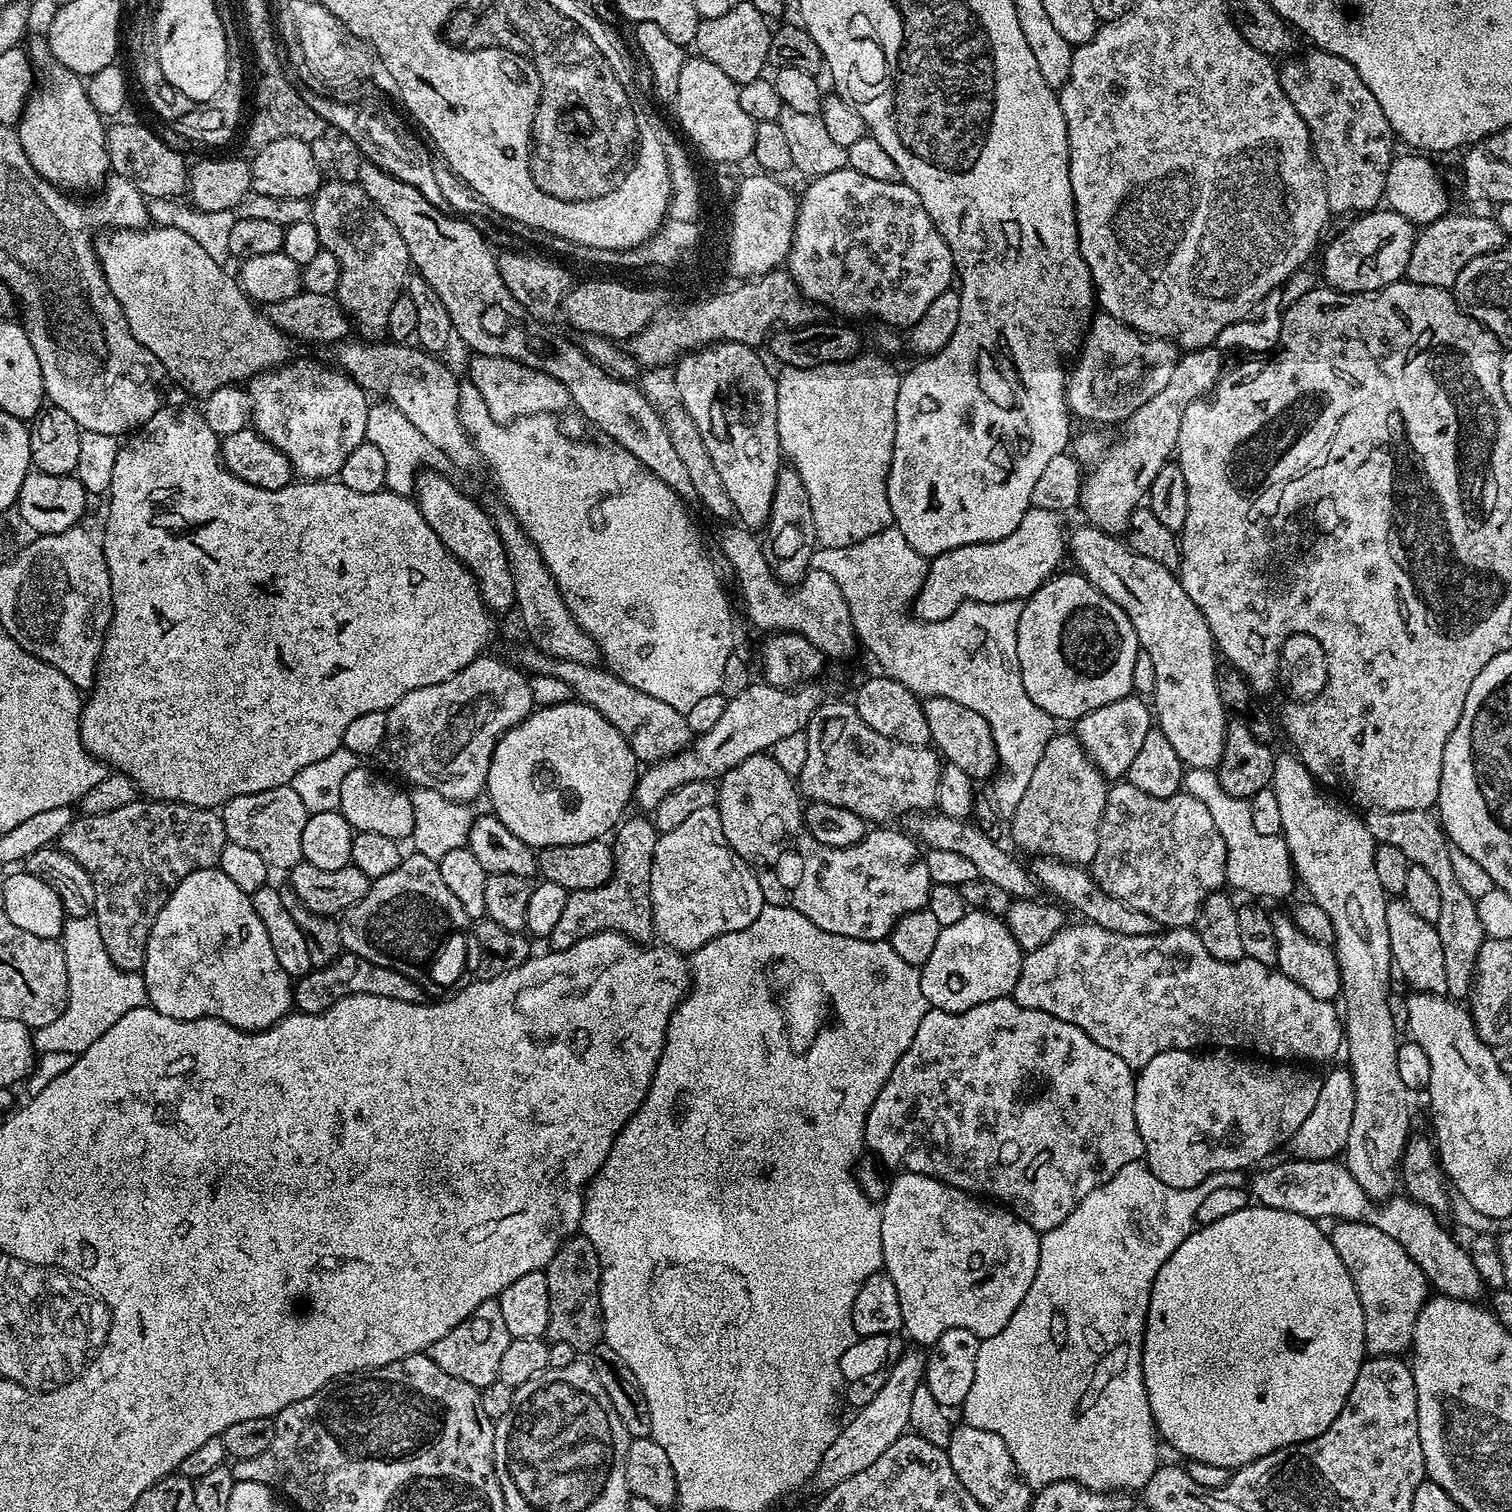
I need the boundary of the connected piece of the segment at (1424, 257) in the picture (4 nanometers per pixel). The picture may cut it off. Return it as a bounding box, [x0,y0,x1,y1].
[1406,214,1505,289]

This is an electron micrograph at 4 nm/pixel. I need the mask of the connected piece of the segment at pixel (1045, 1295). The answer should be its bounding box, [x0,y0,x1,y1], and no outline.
[962,1159,1221,1494]

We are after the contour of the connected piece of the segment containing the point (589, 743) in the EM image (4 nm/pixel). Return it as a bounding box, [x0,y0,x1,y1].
[486,702,638,850]

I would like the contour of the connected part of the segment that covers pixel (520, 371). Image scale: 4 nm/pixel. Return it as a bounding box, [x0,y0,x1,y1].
[469,354,569,422]

